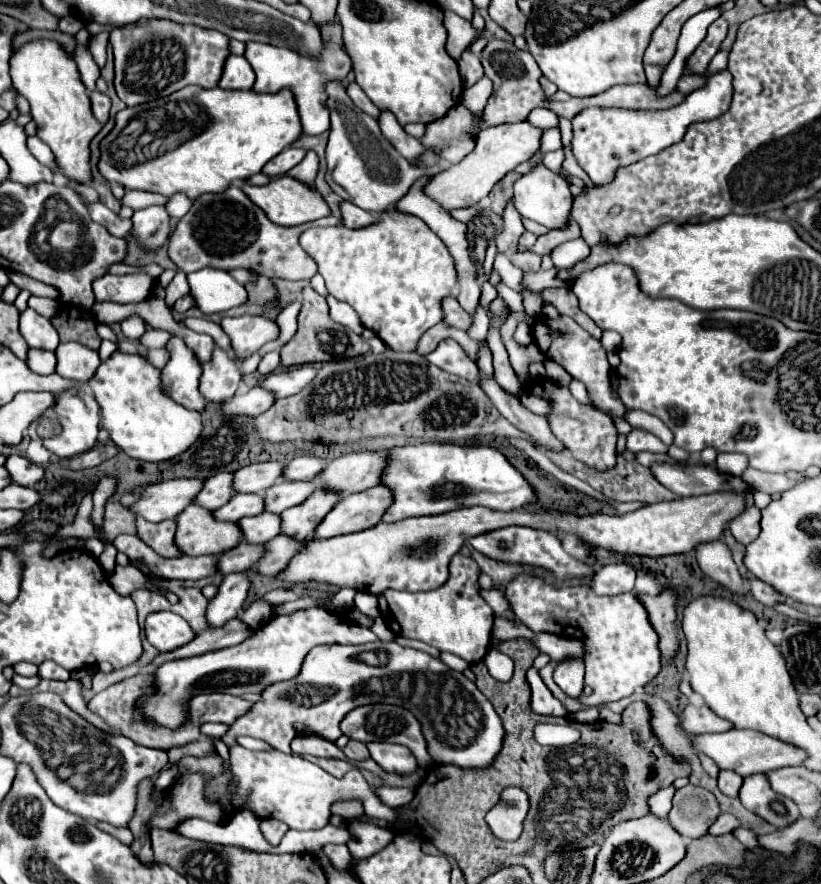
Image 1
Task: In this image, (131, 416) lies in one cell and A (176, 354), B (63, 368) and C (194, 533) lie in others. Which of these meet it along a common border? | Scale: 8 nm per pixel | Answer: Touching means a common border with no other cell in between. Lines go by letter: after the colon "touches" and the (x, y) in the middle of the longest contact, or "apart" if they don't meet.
A: touches (172, 398)
B: touches (93, 373)
C: apart

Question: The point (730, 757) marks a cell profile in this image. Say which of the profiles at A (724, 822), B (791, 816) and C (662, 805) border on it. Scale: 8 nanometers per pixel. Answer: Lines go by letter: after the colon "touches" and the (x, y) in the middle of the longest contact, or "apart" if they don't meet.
A: apart
B: touches (754, 774)
C: apart

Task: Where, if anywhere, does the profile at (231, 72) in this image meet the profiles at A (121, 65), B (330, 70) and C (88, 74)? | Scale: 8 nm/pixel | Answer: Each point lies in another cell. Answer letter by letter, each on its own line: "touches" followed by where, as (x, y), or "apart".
A: touches (223, 68)
B: touches (252, 70)
C: apart

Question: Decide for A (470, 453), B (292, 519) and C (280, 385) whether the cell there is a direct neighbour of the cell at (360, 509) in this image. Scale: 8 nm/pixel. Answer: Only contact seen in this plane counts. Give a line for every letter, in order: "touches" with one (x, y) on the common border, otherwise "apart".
A: touches (391, 499)
B: touches (325, 516)
C: apart

